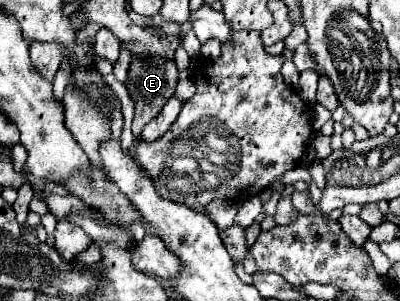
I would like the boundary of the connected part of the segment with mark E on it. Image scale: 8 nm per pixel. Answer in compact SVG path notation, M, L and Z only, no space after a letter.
M133 59L129 67L127 91L135 101L135 119L133 135L139 137L143 127L159 115L163 105L171 99L177 85L179 71L175 61L151 59L151 63L139 63Z

